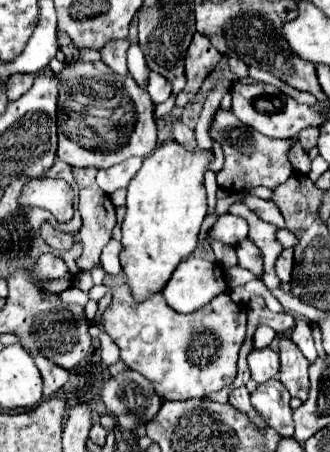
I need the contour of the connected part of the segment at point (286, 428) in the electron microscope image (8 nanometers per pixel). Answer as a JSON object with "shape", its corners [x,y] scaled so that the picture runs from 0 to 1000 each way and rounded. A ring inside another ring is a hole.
{"shape":[[[842,836],[782,850],[776,867],[764,867],[764,898],[776,898],[776,907],[806,925],[812,942],[830,947],[848,965],[891,960],[879,872]]]}

